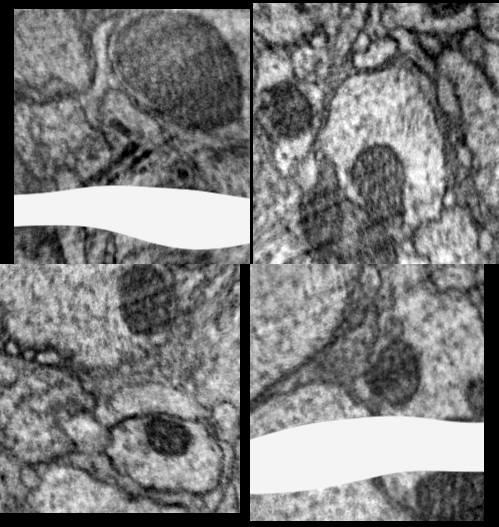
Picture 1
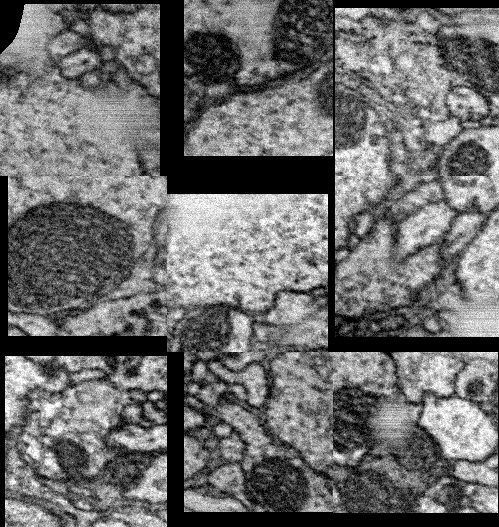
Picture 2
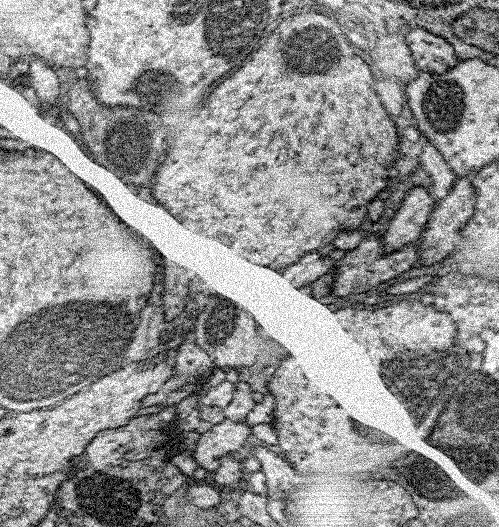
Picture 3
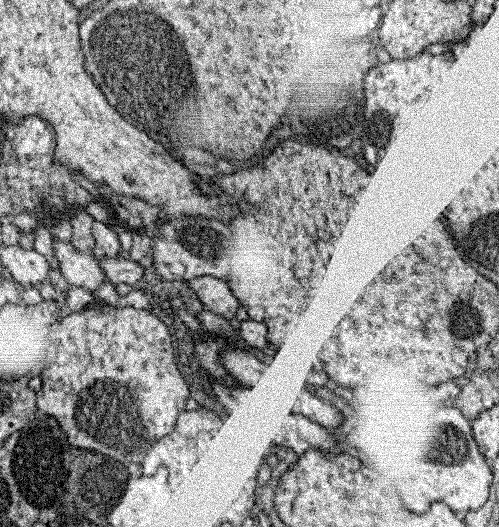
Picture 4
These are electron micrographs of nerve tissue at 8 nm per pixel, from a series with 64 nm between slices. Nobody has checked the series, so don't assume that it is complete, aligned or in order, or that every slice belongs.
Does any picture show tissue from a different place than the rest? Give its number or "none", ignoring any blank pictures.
none

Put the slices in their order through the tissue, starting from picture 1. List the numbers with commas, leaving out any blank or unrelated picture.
1, 2, 3, 4

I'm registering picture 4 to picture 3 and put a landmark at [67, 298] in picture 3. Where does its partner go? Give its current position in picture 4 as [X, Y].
[199, 68]

